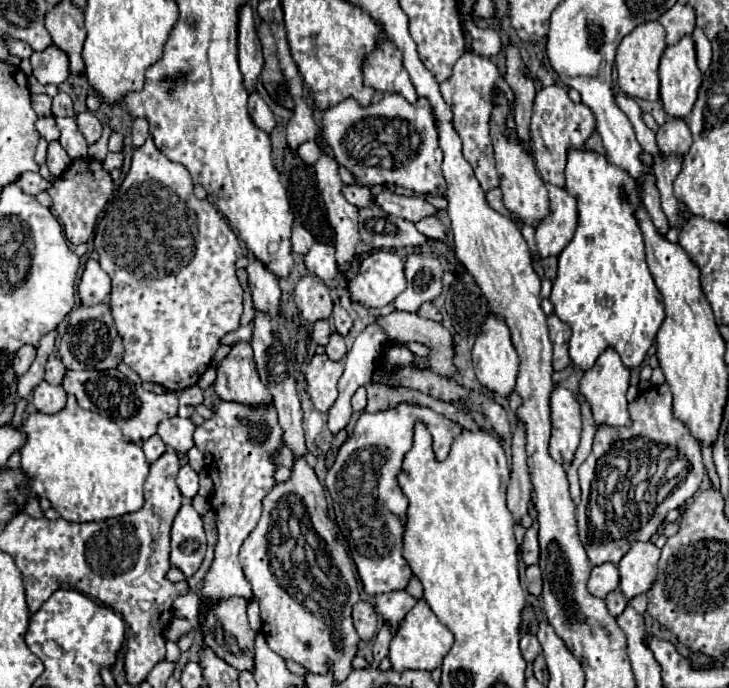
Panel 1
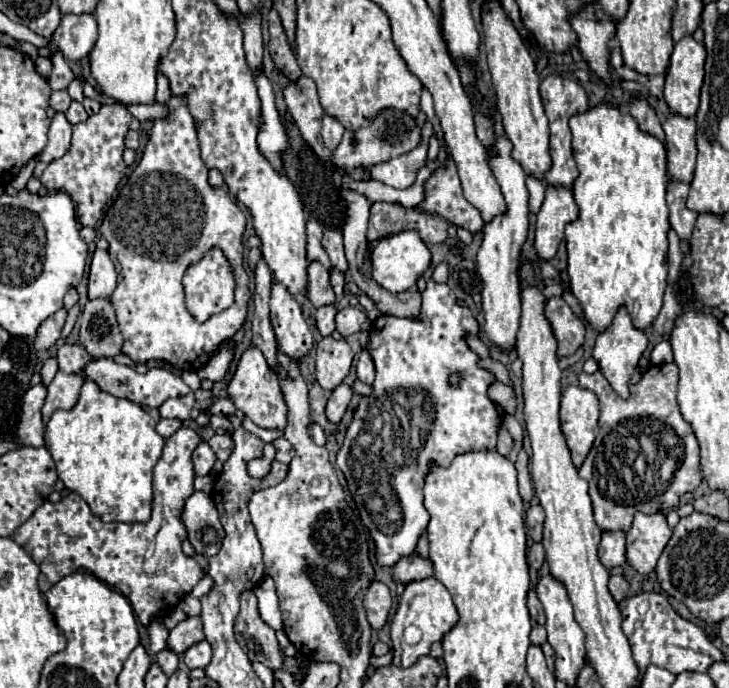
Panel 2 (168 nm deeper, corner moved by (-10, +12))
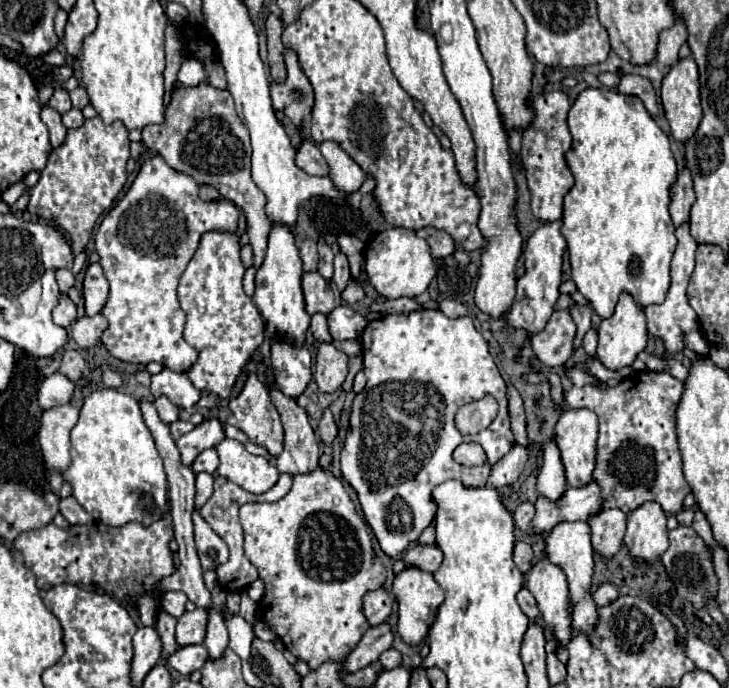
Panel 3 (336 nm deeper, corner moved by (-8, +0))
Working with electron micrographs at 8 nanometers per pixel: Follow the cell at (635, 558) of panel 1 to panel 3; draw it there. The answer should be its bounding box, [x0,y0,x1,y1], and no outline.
[624,502,668,562]

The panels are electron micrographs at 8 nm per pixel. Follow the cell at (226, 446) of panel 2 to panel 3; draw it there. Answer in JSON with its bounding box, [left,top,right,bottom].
[216,438,280,494]

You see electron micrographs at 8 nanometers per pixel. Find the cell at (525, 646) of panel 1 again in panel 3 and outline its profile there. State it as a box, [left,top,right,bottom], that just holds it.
[516,586,540,620]

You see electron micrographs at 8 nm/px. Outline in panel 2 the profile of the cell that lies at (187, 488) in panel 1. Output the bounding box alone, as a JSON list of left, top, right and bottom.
[192,442,216,476]

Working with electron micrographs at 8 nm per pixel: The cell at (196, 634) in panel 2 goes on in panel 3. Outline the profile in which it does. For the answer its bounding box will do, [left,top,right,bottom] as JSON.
[176,608,208,646]

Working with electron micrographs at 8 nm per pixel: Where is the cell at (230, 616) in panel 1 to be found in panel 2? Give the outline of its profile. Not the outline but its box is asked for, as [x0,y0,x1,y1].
[234,592,282,670]

